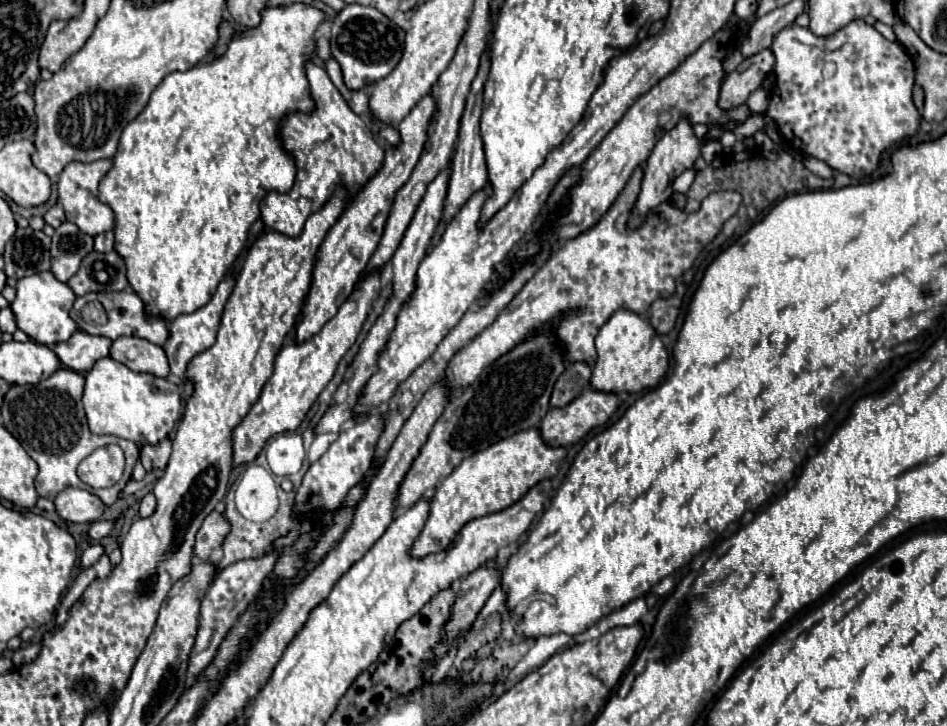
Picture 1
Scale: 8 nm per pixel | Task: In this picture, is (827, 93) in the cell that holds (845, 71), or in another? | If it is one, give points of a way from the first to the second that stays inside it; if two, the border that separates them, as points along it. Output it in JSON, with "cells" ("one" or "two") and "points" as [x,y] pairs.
{"cells":"one","points":[[836,98]]}

